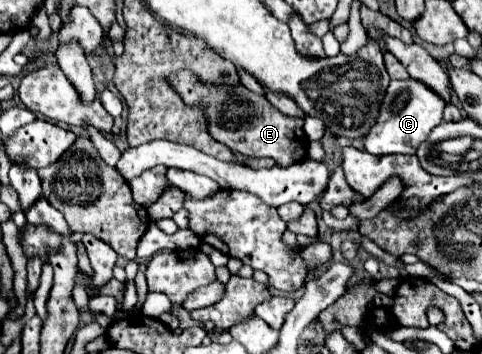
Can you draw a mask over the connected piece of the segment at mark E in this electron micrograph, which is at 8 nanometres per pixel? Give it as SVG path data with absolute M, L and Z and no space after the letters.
M189 69L167 75L167 83L181 93L181 99L191 107L201 107L209 123L209 135L227 145L233 153L251 157L271 157L279 167L289 167L303 161L307 155L307 137L303 133L303 119L281 115L263 95L251 93L247 87L221 87L217 83L205 83Z

